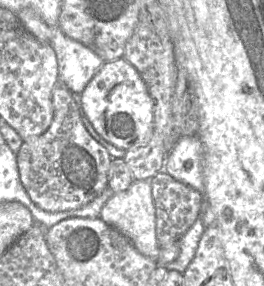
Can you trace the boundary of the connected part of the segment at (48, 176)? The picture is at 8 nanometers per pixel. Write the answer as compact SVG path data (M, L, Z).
M57 82L52 91L53 119L41 135L23 140L17 157L19 176L33 203L48 212L79 209L99 196L108 185L108 170L112 157L87 131L82 121L79 96L63 82Z

